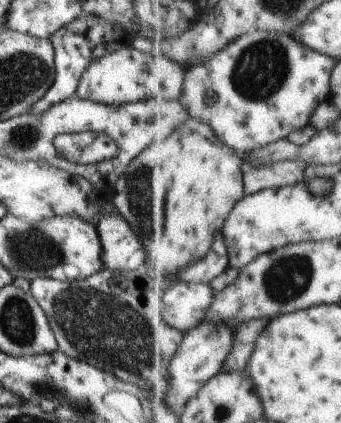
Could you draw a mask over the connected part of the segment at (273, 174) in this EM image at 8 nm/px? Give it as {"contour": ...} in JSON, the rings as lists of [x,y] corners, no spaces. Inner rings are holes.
{"contour":[[[296,160],[278,161],[270,166],[252,166],[245,162],[245,186],[248,195],[264,189],[280,188],[305,181],[305,165]]]}

